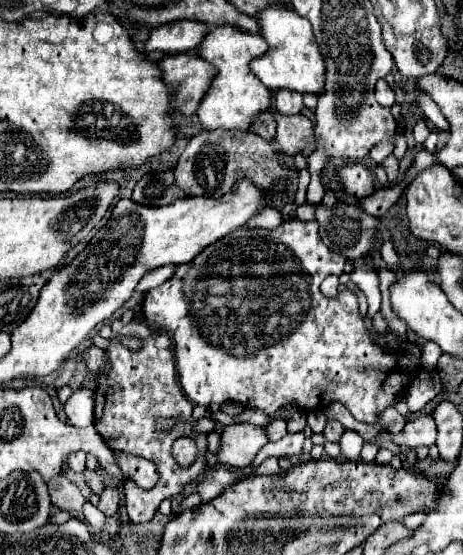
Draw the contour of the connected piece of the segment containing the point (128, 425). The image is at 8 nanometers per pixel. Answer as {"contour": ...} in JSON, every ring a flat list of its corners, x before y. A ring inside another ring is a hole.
{"contour":[[115,320,111,324,111,328,113,328,113,334,135,336,141,342,141,346,139,346,139,350,129,350,123,344,113,344,111,348,107,348,111,368,101,372,97,378,95,428,103,436,103,440,107,442,109,448,131,452,131,454,143,456,157,464,159,474,161,474,161,496,159,496,159,490,145,492,145,490,137,488,135,482,131,482,131,480,125,482,125,490,123,490,125,492,125,508,127,508,129,518,133,522,147,522,153,518,161,500,179,494,185,484,193,482,195,478,199,478,203,474,207,438,205,438,205,434,191,430,189,422,193,422,193,418,191,418,193,404,187,402,187,398,183,398,181,386,177,382,175,360,171,354,171,340,167,338,167,334,153,332,147,324,139,324,139,322,129,322,123,326,119,320],[161,416,163,416,163,420,181,416,187,424,179,424,171,430,161,430,161,428,157,428,157,422,161,420],[187,436,197,444,197,458,191,466,183,468,173,458,173,442,177,438,187,438]]}

